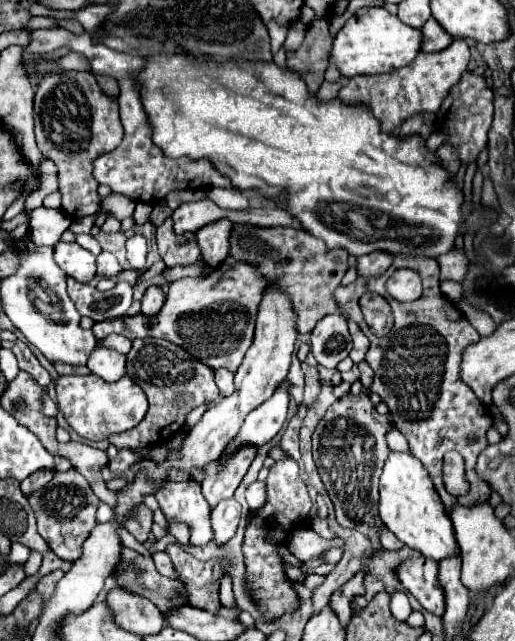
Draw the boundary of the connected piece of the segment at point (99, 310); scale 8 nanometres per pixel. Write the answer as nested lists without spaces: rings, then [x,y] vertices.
[[[68,277],[66,283],[68,283],[68,295],[74,301],[78,313],[94,321],[122,317],[132,303],[132,287],[128,281],[118,281],[116,287],[106,293],[98,291],[92,285],[72,281],[72,277]]]

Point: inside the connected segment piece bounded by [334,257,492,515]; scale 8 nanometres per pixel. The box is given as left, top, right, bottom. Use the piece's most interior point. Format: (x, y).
(416, 365)

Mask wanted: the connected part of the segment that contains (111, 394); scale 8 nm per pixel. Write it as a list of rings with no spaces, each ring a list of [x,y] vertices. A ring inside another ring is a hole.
[[[92,373],[86,377],[68,375],[56,381],[56,393],[60,411],[70,429],[74,429],[80,437],[90,441],[100,441],[110,437],[112,433],[122,433],[136,427],[148,411],[148,399],[144,391],[128,375],[116,383],[106,383],[104,379]]]

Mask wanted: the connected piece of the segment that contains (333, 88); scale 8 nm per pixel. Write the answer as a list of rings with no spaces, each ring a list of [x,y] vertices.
[[[322,83],[322,87],[318,89],[318,93],[316,93],[316,99],[318,101],[334,101],[334,97],[338,95],[338,91],[340,91],[340,83]]]

